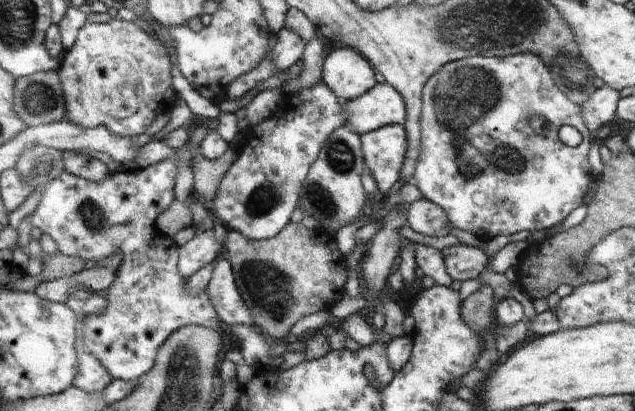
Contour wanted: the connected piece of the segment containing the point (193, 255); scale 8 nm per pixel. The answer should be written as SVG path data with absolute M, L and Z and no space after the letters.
M198 229L196 236L180 247L178 259L179 272L186 281L196 275L202 267L210 265L222 255L220 241L214 237L214 232Z

